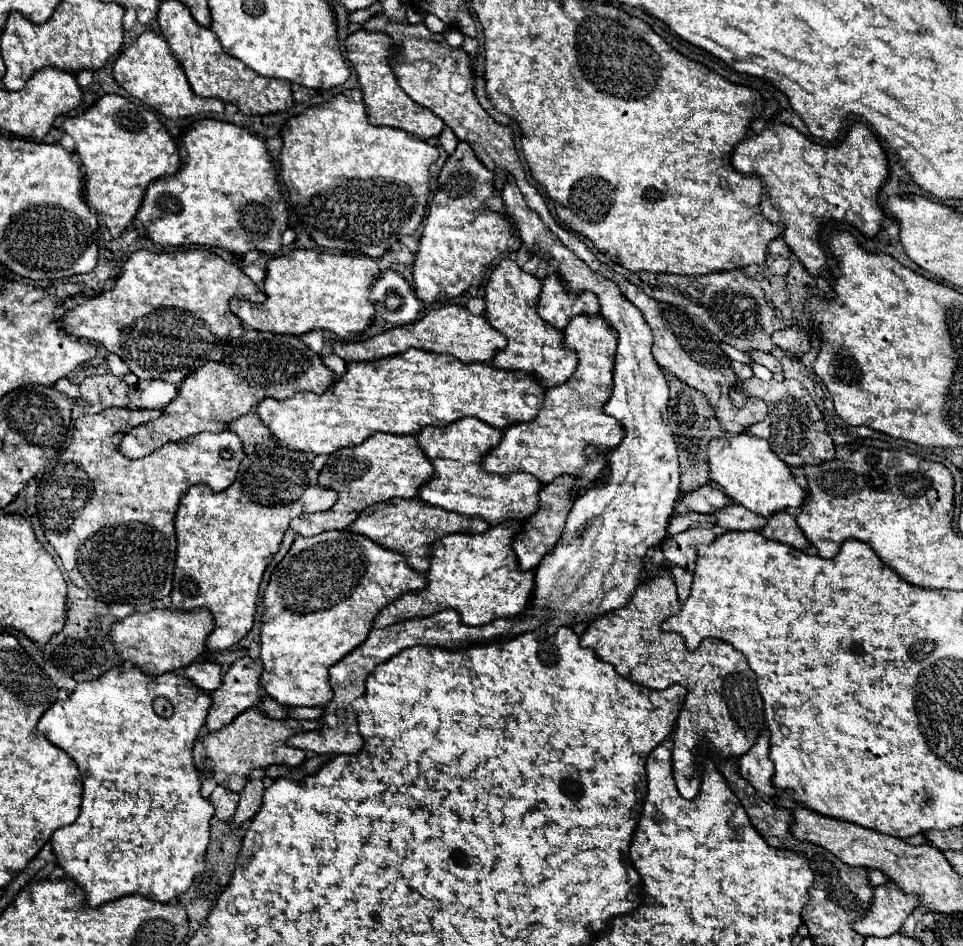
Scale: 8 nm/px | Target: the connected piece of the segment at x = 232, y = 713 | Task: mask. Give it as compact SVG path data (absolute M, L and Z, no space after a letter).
M242 657L224 673L222 687L212 693L212 707L208 711L206 729L210 733L228 725L236 715L246 711L248 707L260 705L264 697L260 687L262 661L252 657Z

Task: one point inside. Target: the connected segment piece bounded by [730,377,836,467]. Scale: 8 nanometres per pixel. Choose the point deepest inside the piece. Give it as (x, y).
(795, 428)

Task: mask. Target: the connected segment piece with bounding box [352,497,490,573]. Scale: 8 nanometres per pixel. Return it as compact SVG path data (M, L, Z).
M418 497L376 503L376 505L368 507L366 511L362 511L358 521L352 523L352 531L366 535L368 539L376 541L378 545L382 545L386 549L396 549L420 573L426 573L430 569L430 547L440 537L450 535L450 533L484 533L488 527L490 525L480 517L468 519L464 515L456 515L456 513L444 511L440 507L432 507Z

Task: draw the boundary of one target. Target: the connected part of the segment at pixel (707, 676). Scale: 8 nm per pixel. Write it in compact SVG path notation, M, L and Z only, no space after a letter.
M668 569L660 571L660 575L646 585L638 585L636 591L632 593L628 603L622 609L616 609L612 613L596 617L596 621L590 623L590 627L584 631L580 637L582 647L594 649L596 657L604 663L610 663L622 677L644 685L648 689L668 689L670 685L678 683L688 689L684 707L680 711L678 723L676 723L676 733L672 735L674 749L672 749L672 767L674 767L674 779L680 795L684 799L694 799L700 793L700 783L702 783L702 763L708 757L718 755L718 759L734 759L742 757L754 743L756 737L764 731L764 707L762 707L762 697L756 689L756 675L748 667L746 657L736 651L732 645L720 641L720 639L704 639L696 653L690 653L686 645L682 645L680 635L664 633L660 629L660 623L676 615L680 611L680 603L676 597L676 587L674 581L668 573Z

